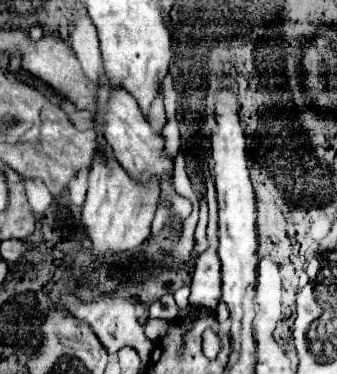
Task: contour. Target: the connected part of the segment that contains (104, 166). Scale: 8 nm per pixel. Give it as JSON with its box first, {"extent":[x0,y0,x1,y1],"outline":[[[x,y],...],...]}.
{"extent":[82,148,160,254],"outline":[[[110,148],[104,154],[104,158],[96,156],[92,164],[86,204],[82,210],[82,224],[86,226],[86,232],[92,240],[92,250],[96,254],[124,252],[142,244],[150,236],[150,224],[160,196],[160,184],[156,176],[150,176],[148,182],[142,184],[140,180],[124,172],[124,168],[112,156]]]}

